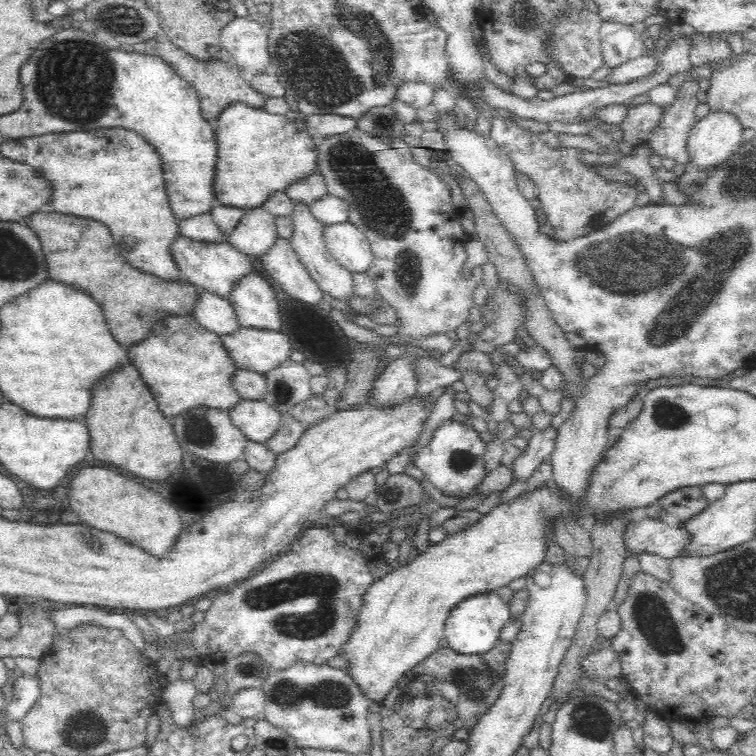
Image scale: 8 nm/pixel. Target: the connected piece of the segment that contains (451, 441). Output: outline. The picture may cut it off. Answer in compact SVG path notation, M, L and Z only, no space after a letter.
M451 420L444 422L431 436L428 445L416 458L416 467L424 473L424 478L444 495L463 500L474 498L474 496L480 496L480 486L490 474L484 458L486 449L479 434L470 426Z

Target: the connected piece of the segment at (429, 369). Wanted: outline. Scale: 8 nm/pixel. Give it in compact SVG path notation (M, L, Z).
M436 358L422 359L417 364L417 394L430 394L436 388L451 386L461 380L461 371L454 367L443 367Z

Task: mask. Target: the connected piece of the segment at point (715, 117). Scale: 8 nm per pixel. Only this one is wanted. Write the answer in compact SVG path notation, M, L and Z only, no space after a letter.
M710 110L708 115L696 121L696 124L694 124L690 131L687 149L690 153L691 162L705 166L708 170L712 164L722 162L722 160L728 158L728 156L736 150L736 146L742 142L742 132L744 129L740 119L733 112Z

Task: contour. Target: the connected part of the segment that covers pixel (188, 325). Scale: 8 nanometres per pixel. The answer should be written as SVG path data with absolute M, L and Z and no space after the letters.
M194 316L165 318L141 343L131 346L127 353L133 371L145 380L159 409L171 422L187 410L200 407L230 412L243 399L233 387L233 378L238 370L236 361L229 355L221 337L206 330Z

